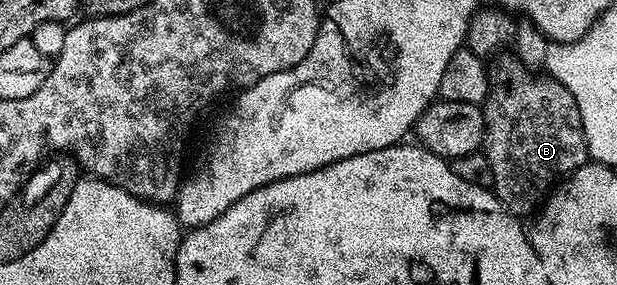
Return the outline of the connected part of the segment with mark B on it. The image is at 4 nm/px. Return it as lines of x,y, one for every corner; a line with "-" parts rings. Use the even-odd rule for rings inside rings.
515,55
503,56
496,56
495,66
490,66
491,91
481,106
487,124
485,152
489,159
489,167
493,167
495,196
504,209
523,219
526,218
526,213
534,214
540,208
541,202
556,182
588,164
587,140
583,134
581,111
577,111
577,103
573,95
569,95
566,87
560,81
554,81
550,75
534,77
536,74

